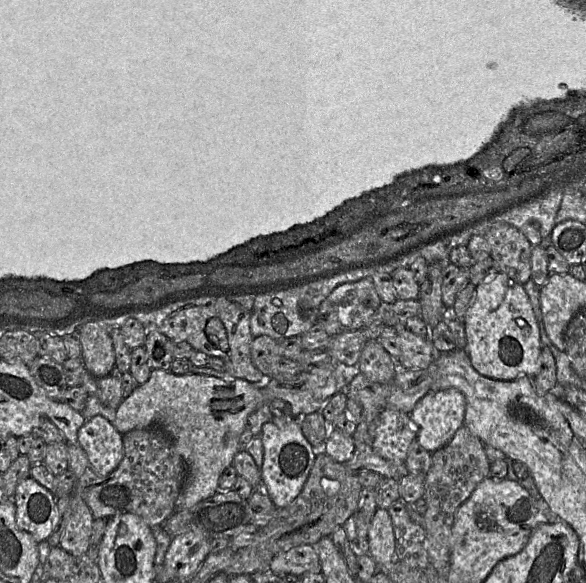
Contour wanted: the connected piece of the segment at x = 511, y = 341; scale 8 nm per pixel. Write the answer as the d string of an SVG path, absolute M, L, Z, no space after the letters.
M498 272L476 286L475 299L468 308L463 323L466 335L465 350L473 368L481 375L511 381L522 376L534 377L540 370L542 343L539 325L523 285L508 274Z

